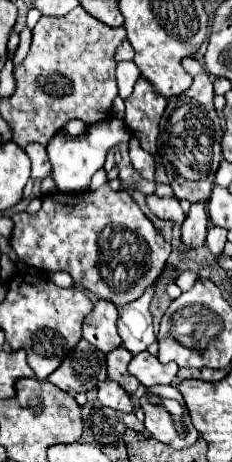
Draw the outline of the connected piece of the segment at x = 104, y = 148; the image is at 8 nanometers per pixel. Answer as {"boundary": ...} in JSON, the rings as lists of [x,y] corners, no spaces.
{"boundary":[[[110,117],[108,121],[100,121],[100,123],[94,123],[86,129],[86,133],[78,135],[78,137],[72,137],[64,131],[58,131],[46,145],[48,149],[48,157],[50,157],[50,163],[52,163],[52,177],[58,185],[60,191],[64,193],[78,193],[78,191],[88,191],[90,189],[90,179],[92,175],[102,169],[104,161],[106,161],[106,153],[122,143],[122,141],[130,141],[130,129],[126,127],[124,121],[116,119],[116,117]]]}

